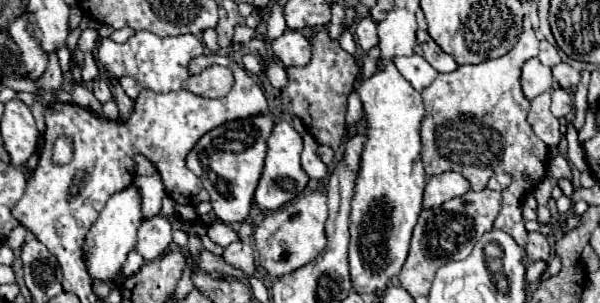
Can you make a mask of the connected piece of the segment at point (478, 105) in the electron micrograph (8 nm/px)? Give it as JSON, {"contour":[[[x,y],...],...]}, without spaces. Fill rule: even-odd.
{"contour":[[[531,25],[523,27],[523,33],[511,53],[497,57],[495,61],[483,61],[479,65],[461,65],[457,71],[439,75],[421,95],[425,101],[425,119],[421,125],[423,151],[421,159],[427,175],[439,175],[443,171],[461,173],[473,191],[487,187],[493,173],[511,175],[511,185],[501,191],[501,211],[495,219],[495,227],[507,231],[519,245],[525,245],[525,219],[521,215],[521,201],[547,173],[549,147],[533,133],[527,121],[531,101],[523,97],[519,73],[527,59],[539,53],[539,39]]]}

